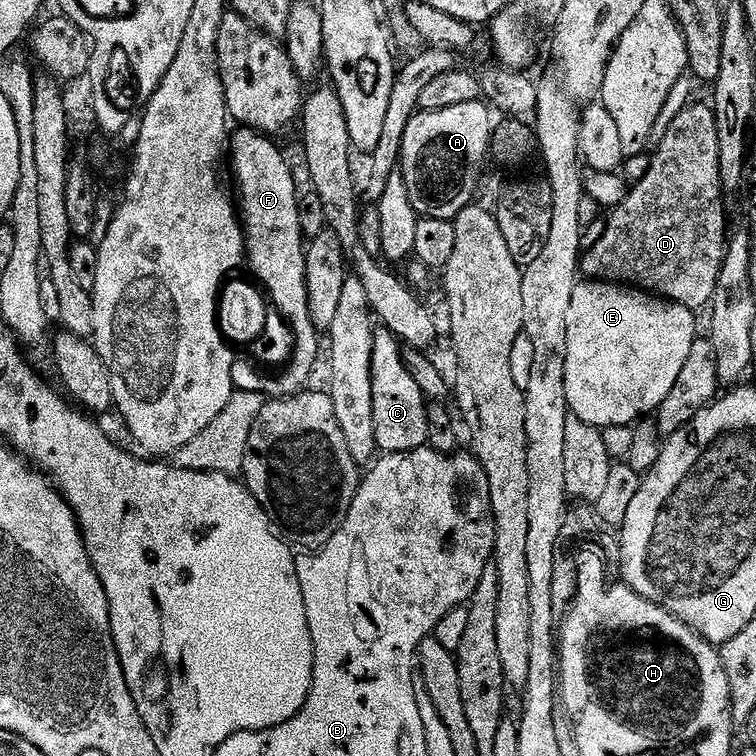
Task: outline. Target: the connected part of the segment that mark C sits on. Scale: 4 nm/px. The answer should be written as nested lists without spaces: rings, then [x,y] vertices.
[[[380,326],[373,334],[372,350],[372,421],[376,435],[376,447],[381,453],[413,452],[416,448],[425,447],[427,436],[427,410],[429,405],[424,399],[418,382],[410,378],[401,341],[393,332]]]

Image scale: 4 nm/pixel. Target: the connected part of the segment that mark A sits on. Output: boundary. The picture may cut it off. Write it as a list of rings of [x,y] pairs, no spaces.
[[[475,100],[462,102],[462,106],[420,110],[410,118],[398,171],[404,175],[417,217],[455,221],[456,215],[473,203],[484,159],[489,159],[492,147],[494,119],[488,110],[487,103]]]

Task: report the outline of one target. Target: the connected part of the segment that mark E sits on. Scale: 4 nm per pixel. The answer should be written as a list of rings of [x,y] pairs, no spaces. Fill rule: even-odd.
[[[587,278],[577,282],[574,286],[574,294],[570,298],[570,314],[566,314],[566,402],[569,413],[599,429],[624,424],[632,426],[651,417],[662,406],[662,402],[666,402],[670,390],[674,390],[674,382],[678,382],[678,374],[682,374],[682,365],[690,354],[690,346],[694,346],[694,342],[698,339],[696,316],[697,313],[691,308],[677,304],[674,300],[665,300],[662,296],[639,288]]]

